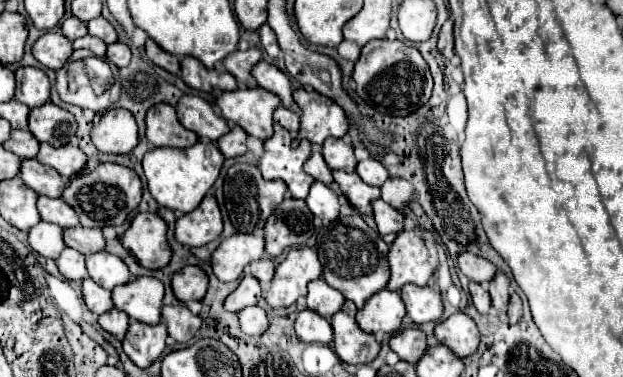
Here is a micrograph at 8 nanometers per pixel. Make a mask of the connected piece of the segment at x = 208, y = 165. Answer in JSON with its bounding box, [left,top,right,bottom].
[143,143,225,213]

